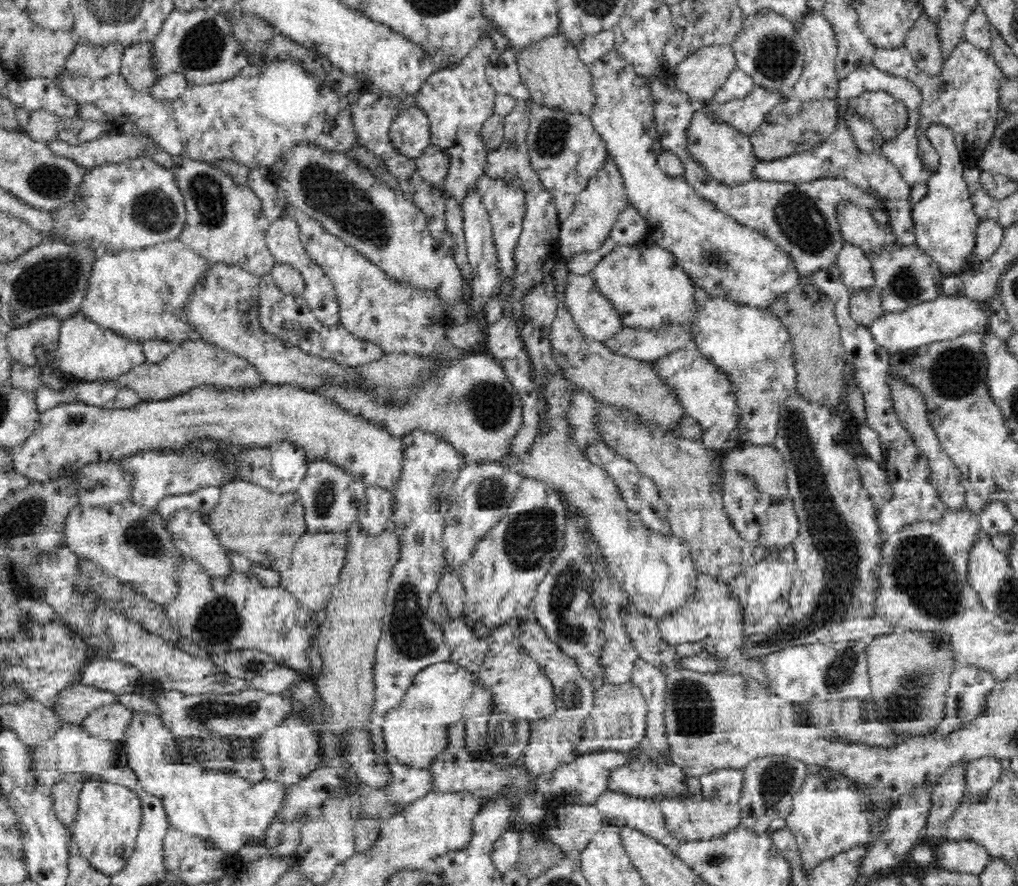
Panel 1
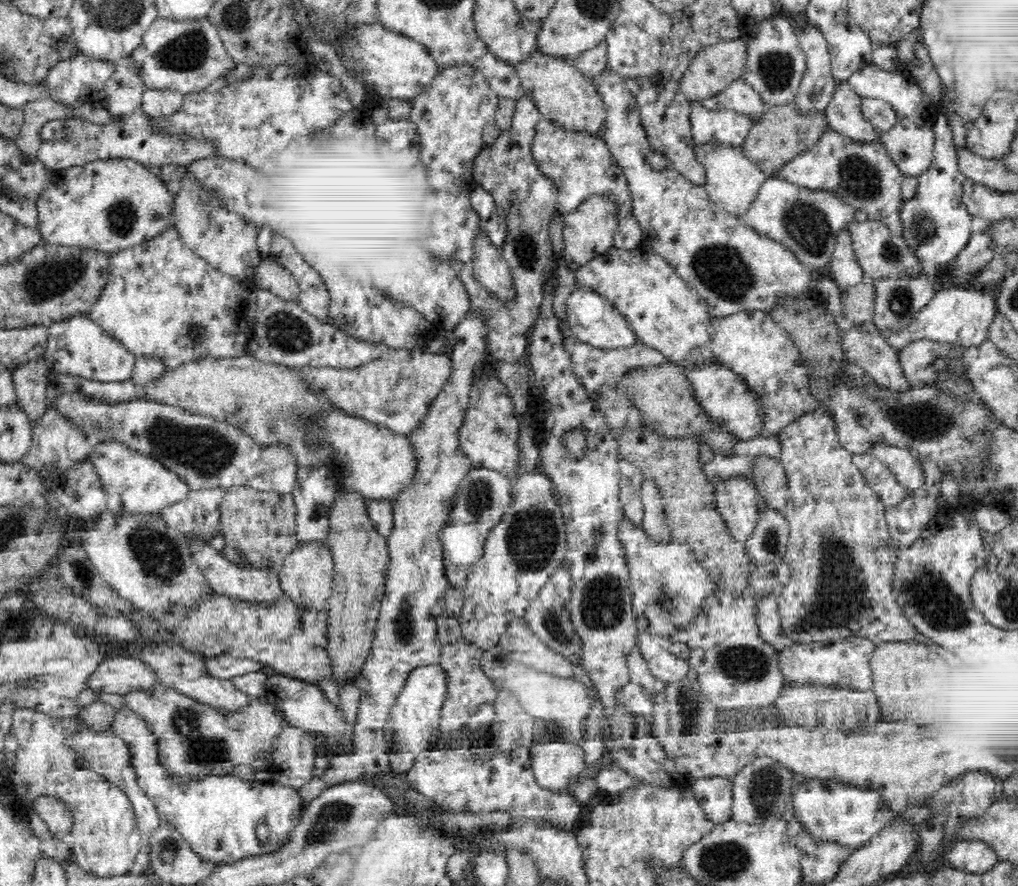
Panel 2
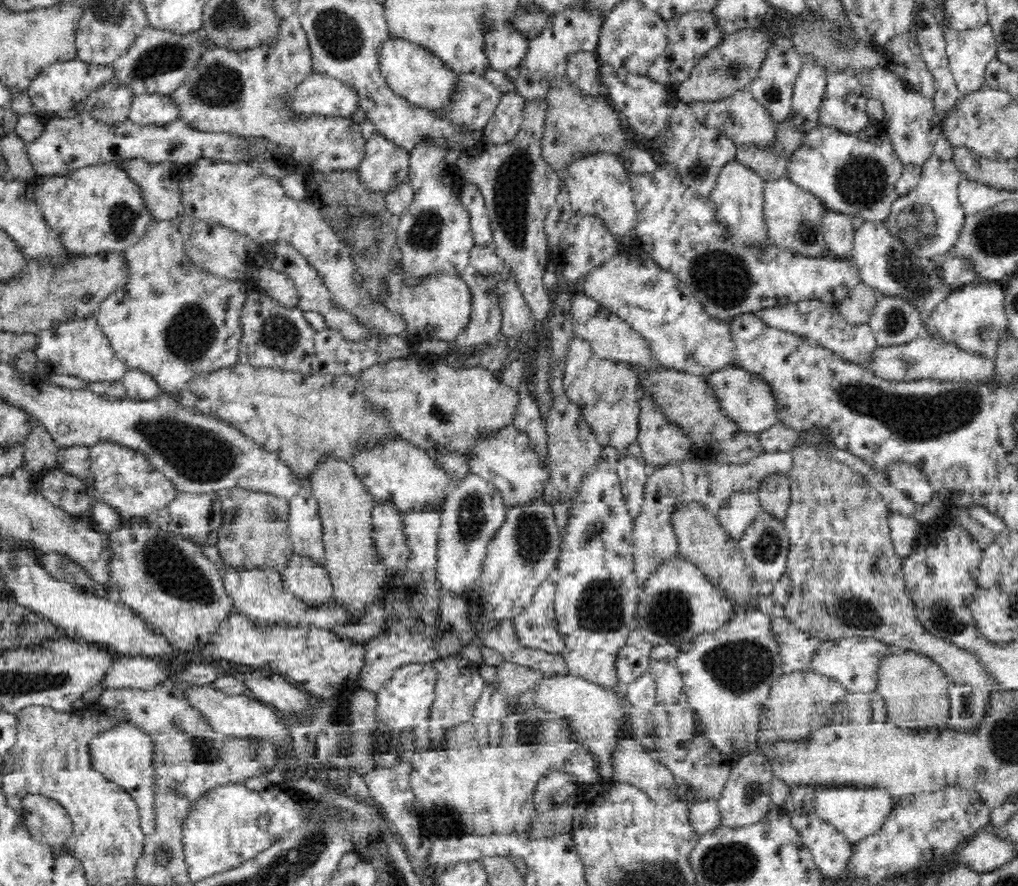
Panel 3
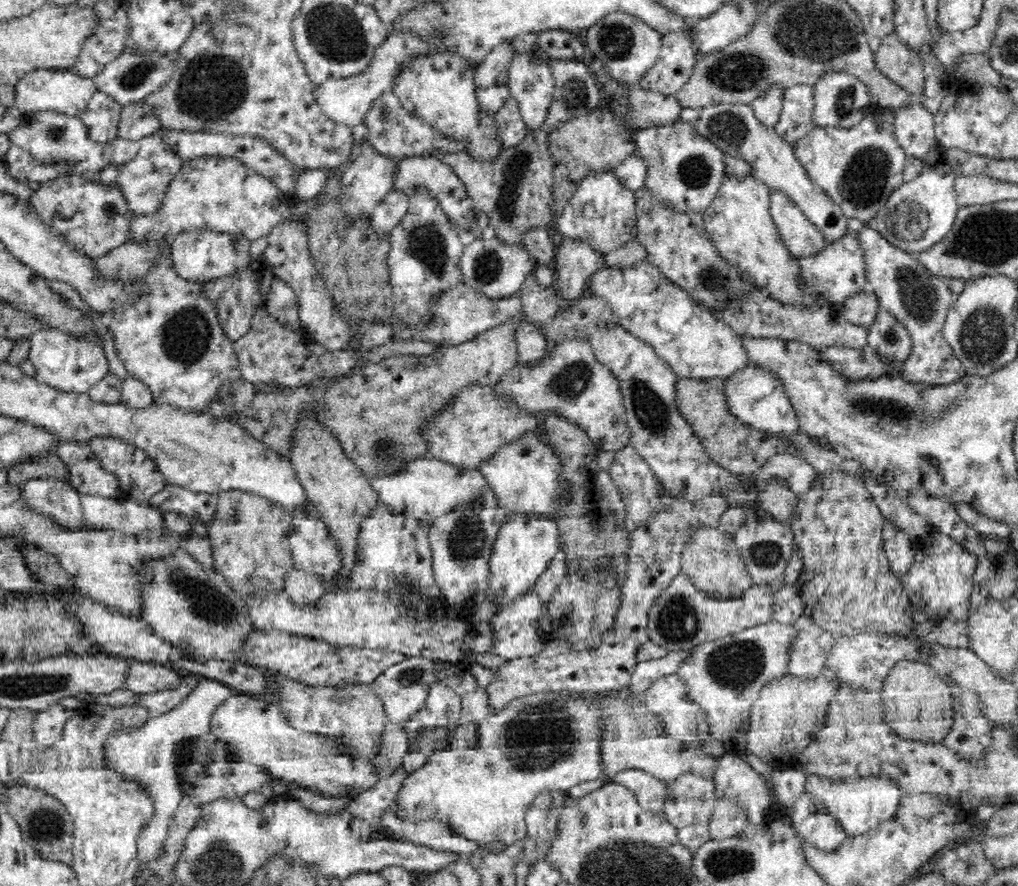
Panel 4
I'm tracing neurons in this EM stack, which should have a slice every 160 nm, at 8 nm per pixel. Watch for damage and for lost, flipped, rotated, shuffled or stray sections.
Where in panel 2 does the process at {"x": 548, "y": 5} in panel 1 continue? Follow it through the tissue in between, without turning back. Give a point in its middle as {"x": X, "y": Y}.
{"x": 509, "y": 33}

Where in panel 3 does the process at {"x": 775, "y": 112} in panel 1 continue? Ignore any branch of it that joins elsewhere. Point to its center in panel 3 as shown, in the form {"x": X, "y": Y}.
{"x": 771, "y": 162}

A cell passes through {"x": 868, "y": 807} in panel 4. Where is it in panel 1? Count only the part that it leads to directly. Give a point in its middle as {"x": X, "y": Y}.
{"x": 827, "y": 817}

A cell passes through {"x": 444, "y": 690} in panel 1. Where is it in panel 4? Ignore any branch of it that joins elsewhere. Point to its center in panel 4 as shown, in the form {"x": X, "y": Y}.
{"x": 404, "y": 688}

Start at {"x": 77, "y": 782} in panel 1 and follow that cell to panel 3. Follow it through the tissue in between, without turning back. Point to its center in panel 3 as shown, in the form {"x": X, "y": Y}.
{"x": 47, "y": 821}

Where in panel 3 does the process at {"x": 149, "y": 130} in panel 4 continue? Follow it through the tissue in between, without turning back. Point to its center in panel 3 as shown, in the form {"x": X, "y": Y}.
{"x": 147, "y": 109}

